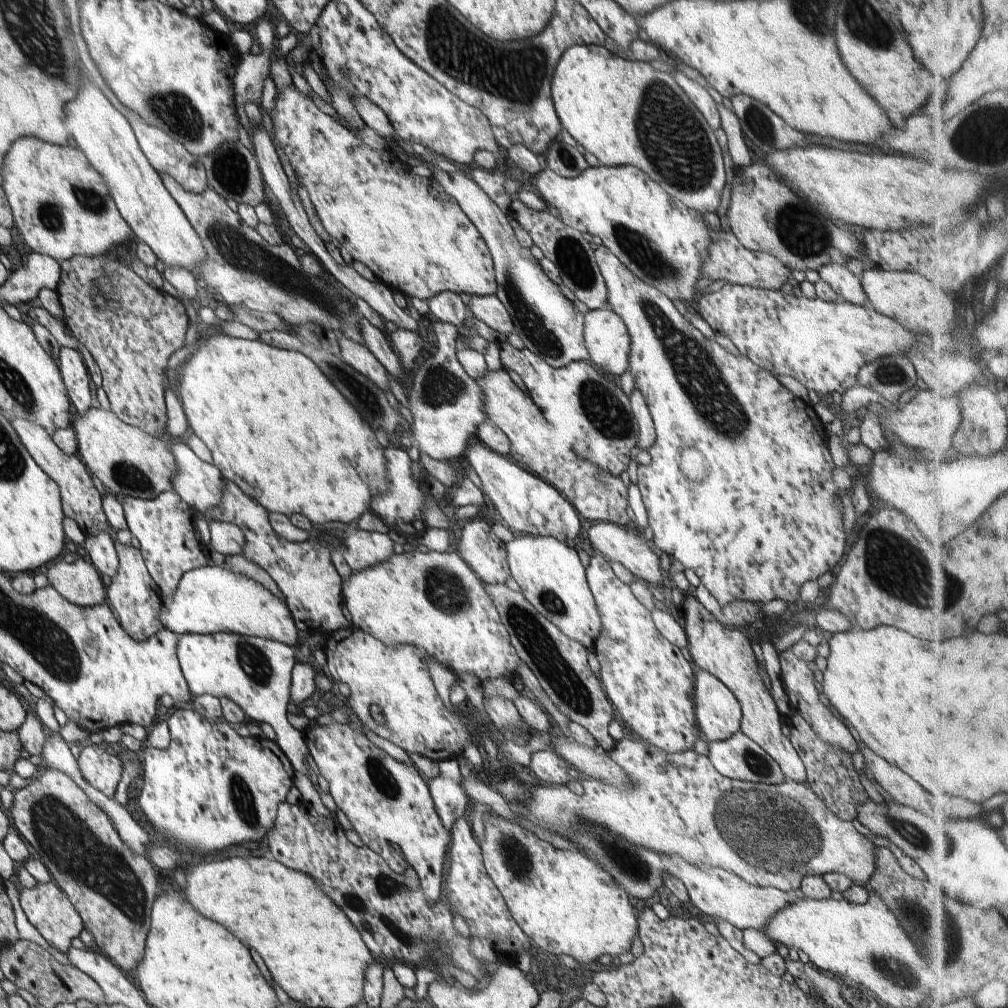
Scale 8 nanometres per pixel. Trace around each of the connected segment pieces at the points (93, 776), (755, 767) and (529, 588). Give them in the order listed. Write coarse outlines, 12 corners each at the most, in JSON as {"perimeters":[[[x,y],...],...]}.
{"perimeters":[[[90,744],[78,758],[82,776],[115,799],[120,758],[105,745]],[[741,731],[706,743],[724,777],[768,785],[778,764]],[[504,543],[511,576],[555,628],[594,650],[602,622],[578,550]]]}

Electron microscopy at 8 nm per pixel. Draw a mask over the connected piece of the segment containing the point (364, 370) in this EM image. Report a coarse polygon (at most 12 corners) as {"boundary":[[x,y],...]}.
{"boundary":[[340,336],[342,358],[384,393],[388,372],[365,345]]}

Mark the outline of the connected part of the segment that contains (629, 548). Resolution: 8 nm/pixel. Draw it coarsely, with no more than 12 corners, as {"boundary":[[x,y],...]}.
{"boundary":[[592,523],[586,541],[645,583],[661,585],[659,557],[634,529]]}

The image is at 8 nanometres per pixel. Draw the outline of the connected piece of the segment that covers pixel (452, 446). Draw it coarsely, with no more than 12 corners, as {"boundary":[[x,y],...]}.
{"boundary":[[436,320],[438,350],[405,387],[421,454],[464,459],[487,422],[456,359],[459,327]]}

